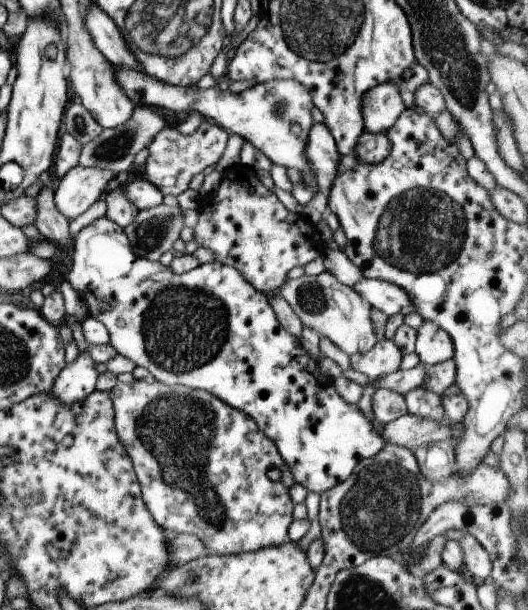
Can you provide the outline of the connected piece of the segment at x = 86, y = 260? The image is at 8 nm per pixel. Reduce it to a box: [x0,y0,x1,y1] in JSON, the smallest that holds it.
[66,216,385,494]

